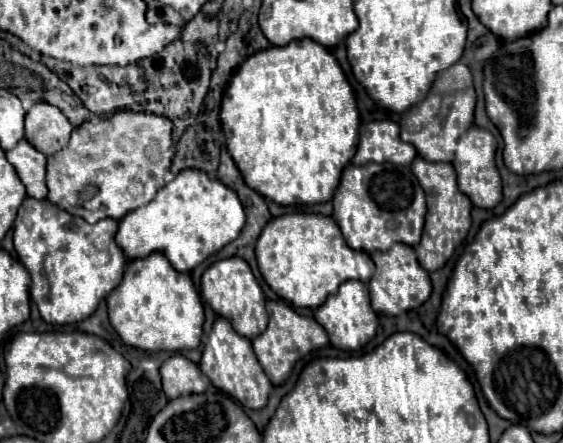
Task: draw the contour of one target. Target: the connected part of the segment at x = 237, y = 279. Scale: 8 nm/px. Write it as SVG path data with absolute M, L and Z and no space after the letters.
M226 258L214 262L202 274L202 300L208 302L218 316L226 318L234 326L234 330L238 330L238 334L242 334L244 338L254 340L258 334L262 334L262 330L266 330L266 322L268 322L264 310L266 298L250 266L242 258Z

